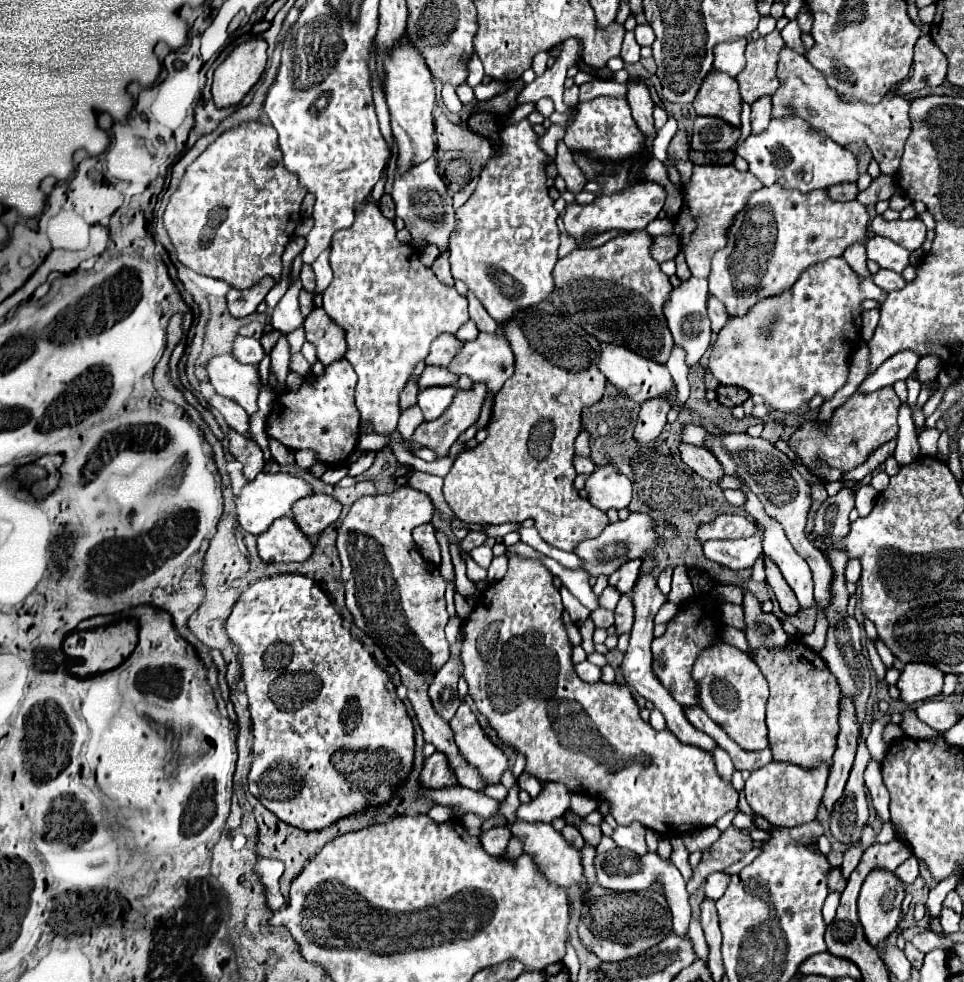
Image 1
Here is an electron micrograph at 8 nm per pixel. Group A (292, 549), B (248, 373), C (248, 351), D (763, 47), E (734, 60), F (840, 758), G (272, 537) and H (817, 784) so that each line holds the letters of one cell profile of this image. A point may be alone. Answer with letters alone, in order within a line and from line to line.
A G
B
C
D
E
F
H

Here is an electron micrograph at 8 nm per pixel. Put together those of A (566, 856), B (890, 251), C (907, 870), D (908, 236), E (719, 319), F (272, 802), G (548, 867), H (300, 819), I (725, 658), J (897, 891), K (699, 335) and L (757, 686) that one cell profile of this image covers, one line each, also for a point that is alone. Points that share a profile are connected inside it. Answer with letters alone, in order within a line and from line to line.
A G
B
C
D
E
F H
I L
J
K

